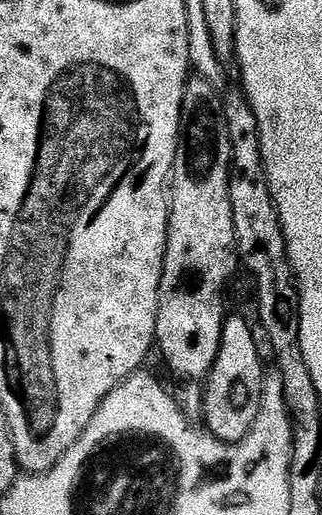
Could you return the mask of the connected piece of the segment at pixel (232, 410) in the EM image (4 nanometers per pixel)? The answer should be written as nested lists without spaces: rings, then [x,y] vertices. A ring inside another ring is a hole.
[[[231,313],[222,323],[222,343],[216,364],[204,383],[206,408],[204,422],[210,425],[217,441],[222,444],[241,442],[252,428],[262,403],[262,358],[258,355],[258,342],[250,326],[240,315]]]

